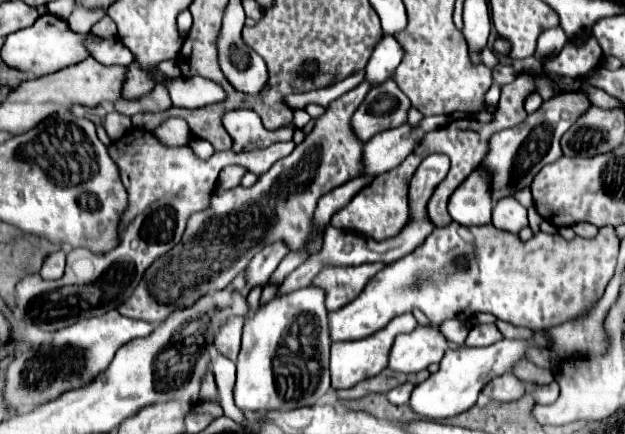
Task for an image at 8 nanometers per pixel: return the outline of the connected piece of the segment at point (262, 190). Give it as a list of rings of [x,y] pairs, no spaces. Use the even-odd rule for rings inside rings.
[[[362,82],[334,100],[304,142],[262,174],[254,186],[216,190],[212,204],[188,218],[182,240],[144,272],[130,298],[118,306],[118,312],[150,322],[166,320],[172,312],[196,304],[202,296],[224,290],[248,266],[254,254],[274,242],[284,242],[290,252],[318,254],[322,246],[322,232],[314,222],[318,198],[364,170],[364,142],[354,134],[350,120],[370,88],[370,82]]]

